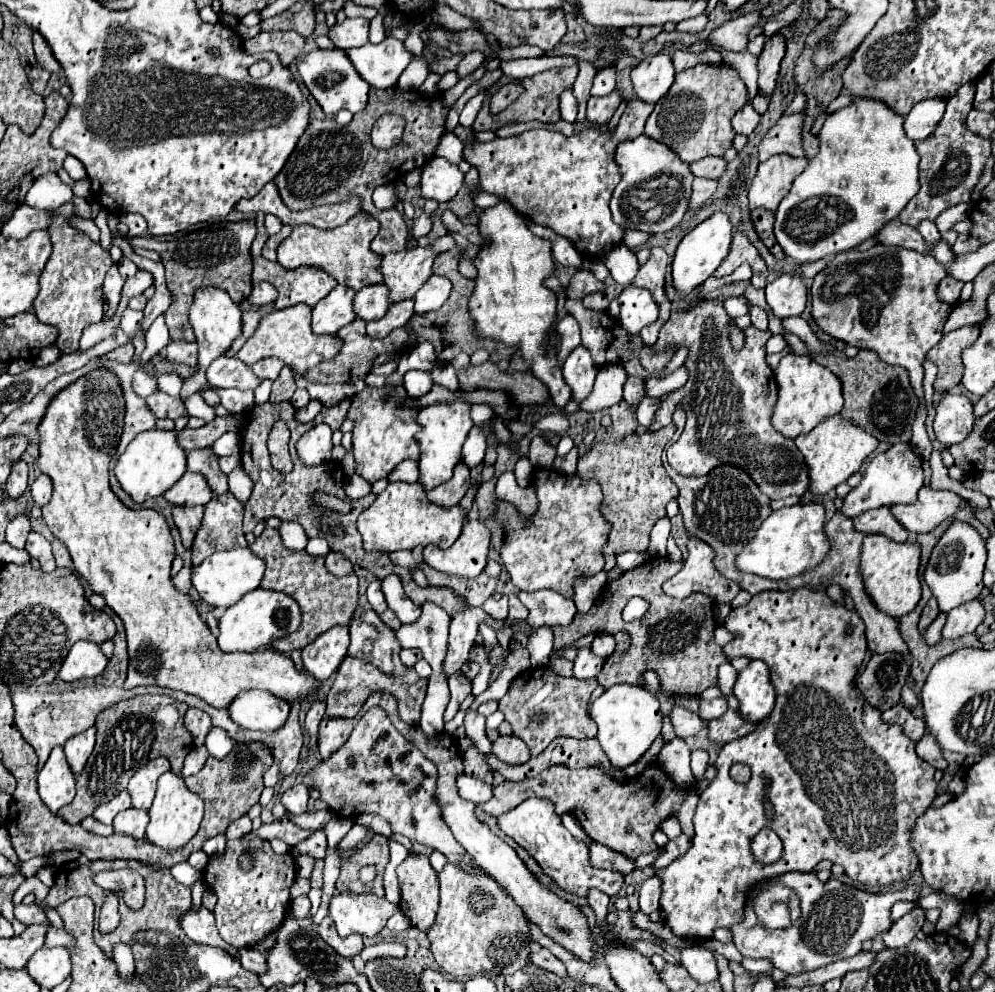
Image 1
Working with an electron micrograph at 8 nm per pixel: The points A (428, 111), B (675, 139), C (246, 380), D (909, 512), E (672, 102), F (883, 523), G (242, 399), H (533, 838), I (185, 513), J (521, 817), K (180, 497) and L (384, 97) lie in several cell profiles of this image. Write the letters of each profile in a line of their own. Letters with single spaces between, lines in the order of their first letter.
A L
B E
C
D
F
G
H J
I
K

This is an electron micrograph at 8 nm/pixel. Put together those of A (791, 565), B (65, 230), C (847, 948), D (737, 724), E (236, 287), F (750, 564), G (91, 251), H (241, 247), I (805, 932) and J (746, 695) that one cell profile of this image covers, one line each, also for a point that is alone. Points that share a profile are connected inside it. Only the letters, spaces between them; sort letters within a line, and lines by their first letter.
A F
B G
C I
D
E H
J

